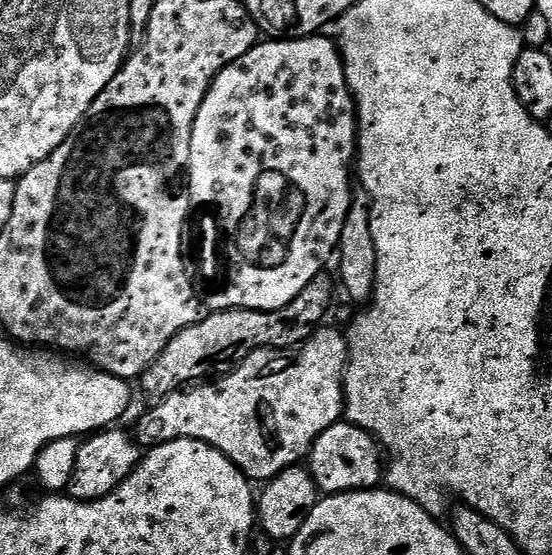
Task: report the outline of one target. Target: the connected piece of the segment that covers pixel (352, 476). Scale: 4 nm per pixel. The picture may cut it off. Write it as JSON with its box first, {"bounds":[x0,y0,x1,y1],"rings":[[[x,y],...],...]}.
{"bounds":[308,421,384,496],"rings":[[[339,421],[316,437],[308,456],[308,470],[323,496],[368,491],[383,482],[384,451],[373,435],[352,422]]]}

